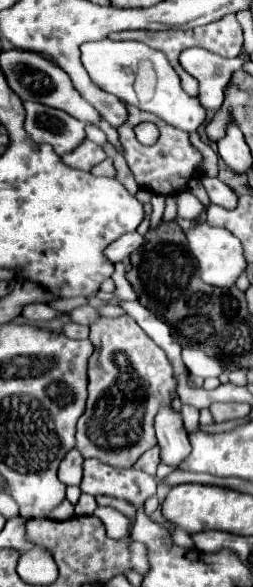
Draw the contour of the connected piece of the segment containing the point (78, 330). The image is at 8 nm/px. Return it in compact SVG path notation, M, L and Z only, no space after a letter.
M69 323L69 325L65 325L65 335L71 337L71 339L87 339L89 327L83 327L83 325L77 325L77 323Z

